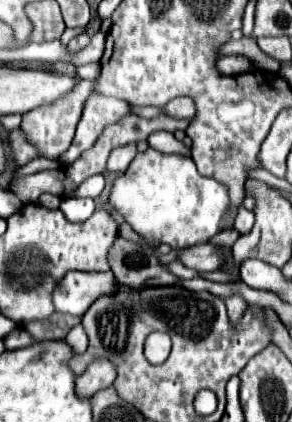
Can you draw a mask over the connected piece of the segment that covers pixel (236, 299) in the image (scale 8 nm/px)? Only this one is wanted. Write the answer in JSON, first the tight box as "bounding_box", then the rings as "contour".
{"bounding_box":[225,294,245,322],"contour":[[[231,294],[225,298],[225,304],[227,304],[227,312],[229,312],[229,318],[231,322],[237,322],[241,318],[241,312],[245,310],[245,300],[241,294]]]}

